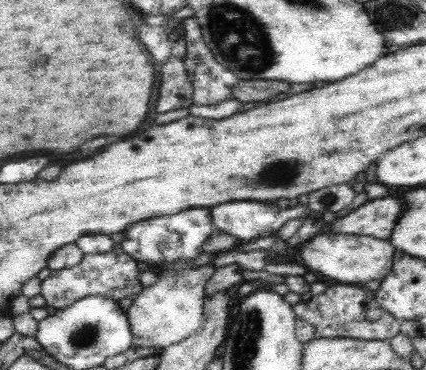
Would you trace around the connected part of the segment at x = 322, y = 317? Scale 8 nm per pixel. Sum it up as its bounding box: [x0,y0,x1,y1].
[292,283,401,341]

